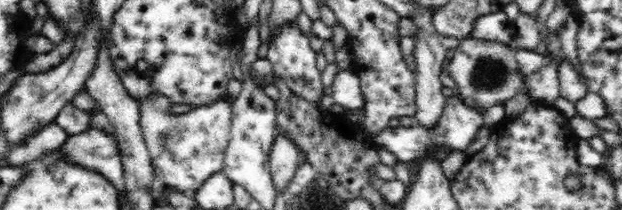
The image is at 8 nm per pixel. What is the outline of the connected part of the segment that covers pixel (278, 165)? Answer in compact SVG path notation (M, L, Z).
M278 136L269 155L270 175L276 193L286 190L300 163L303 163L302 153L298 146L290 138Z

